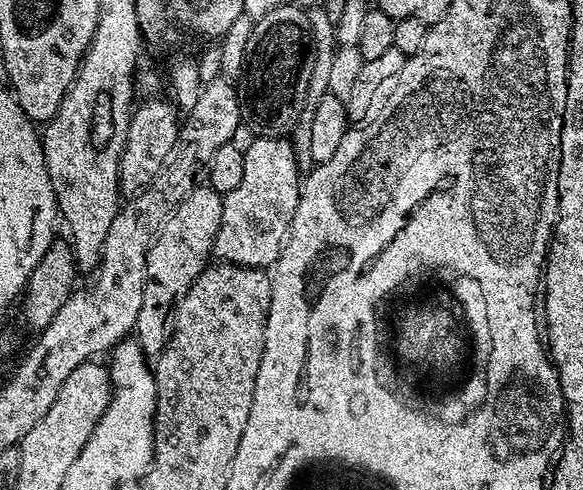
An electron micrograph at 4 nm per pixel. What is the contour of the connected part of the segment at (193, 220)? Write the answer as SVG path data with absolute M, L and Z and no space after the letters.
M195 186L185 197L190 199L186 208L202 208L202 212L182 212L182 220L173 220L170 215L167 216L158 231L162 240L158 237L154 240L158 248L152 245L146 255L146 276L154 276L154 280L146 280L142 291L142 309L138 315L136 338L142 350L152 358L157 358L165 352L172 331L172 314L177 312L180 303L178 296L183 299L194 279L209 265L214 243L222 228L223 193L214 191L213 187L207 192L202 192Z

